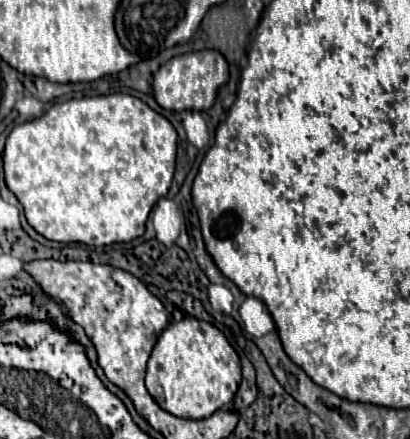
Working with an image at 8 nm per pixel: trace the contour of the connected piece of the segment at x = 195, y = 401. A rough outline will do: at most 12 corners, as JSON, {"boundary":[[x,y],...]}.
{"boundary":[[210,323],[168,325],[148,393],[168,413],[206,419],[242,381]]}

